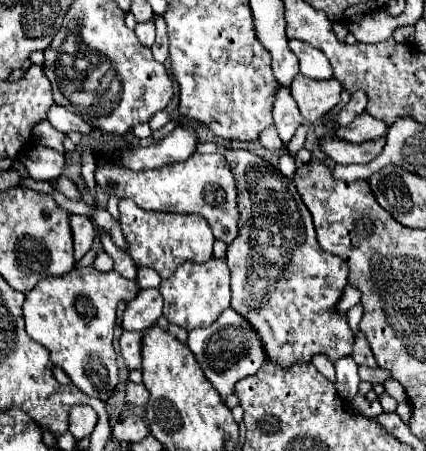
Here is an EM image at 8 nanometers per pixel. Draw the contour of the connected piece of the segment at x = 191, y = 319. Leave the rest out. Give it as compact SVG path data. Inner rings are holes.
M211 258L207 264L181 264L171 278L161 280L159 290L165 298L163 316L169 320L169 324L177 324L187 332L195 328L209 328L231 302L229 270L227 264L219 262L217 258Z

